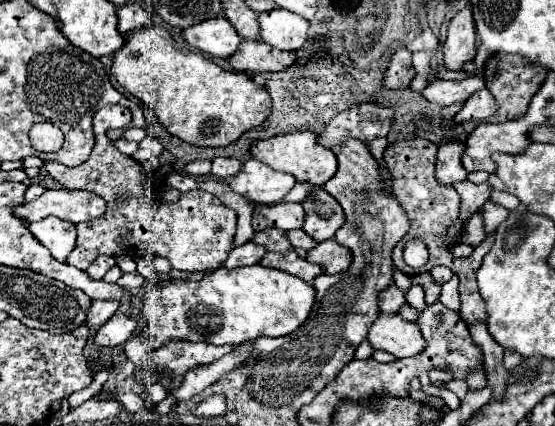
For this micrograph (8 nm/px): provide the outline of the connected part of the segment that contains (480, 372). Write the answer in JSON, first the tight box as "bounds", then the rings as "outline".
{"bounds":[466,366,488,390],"outline":[[[480,366],[480,368],[474,370],[472,374],[468,374],[466,382],[468,382],[468,388],[470,388],[470,390],[480,390],[480,388],[484,388],[484,386],[488,384],[488,382],[486,382],[486,376],[484,376],[484,366]]]}

